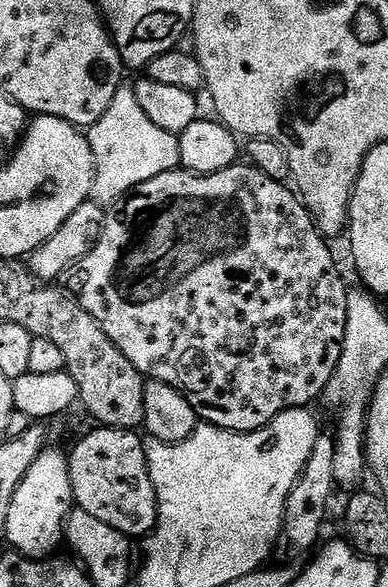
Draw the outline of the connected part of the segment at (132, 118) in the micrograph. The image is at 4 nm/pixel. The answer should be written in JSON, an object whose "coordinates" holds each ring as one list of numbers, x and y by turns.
{"coordinates":[[134,85,117,88,109,108,105,108,105,116,101,116,86,135,95,161,93,198,100,204,114,204,130,194,135,186,145,184,145,180,180,169,178,137,165,132,165,128,157,128,157,124,145,116]]}

